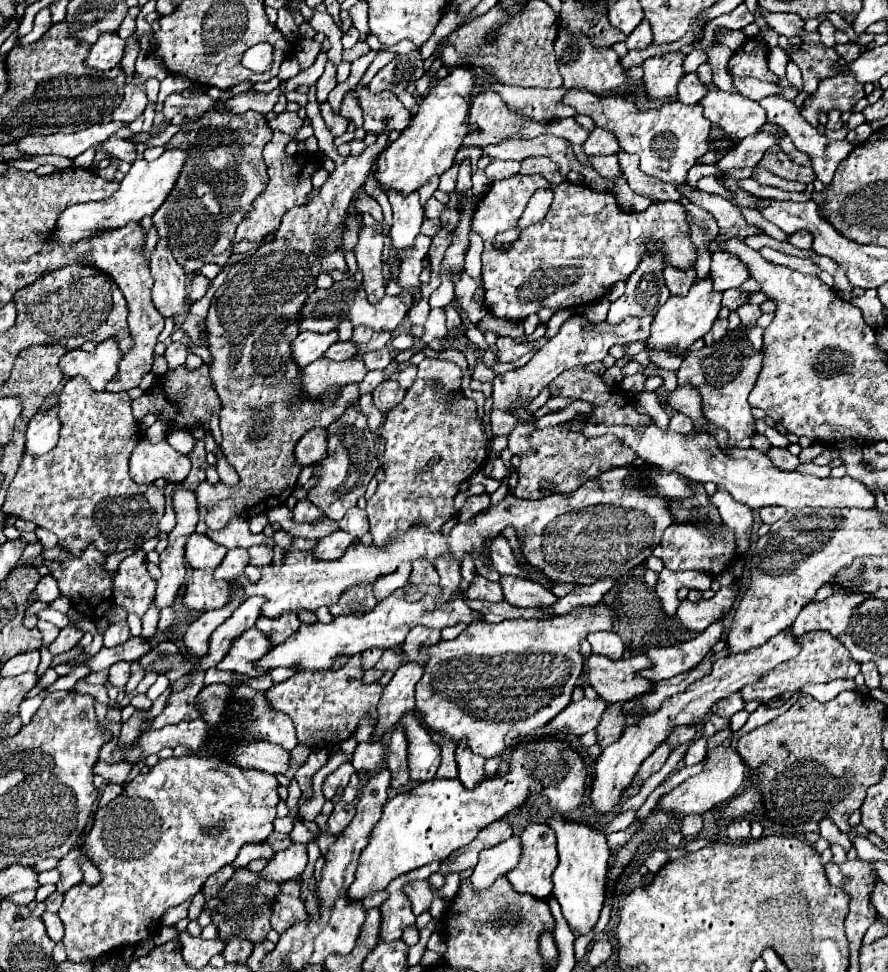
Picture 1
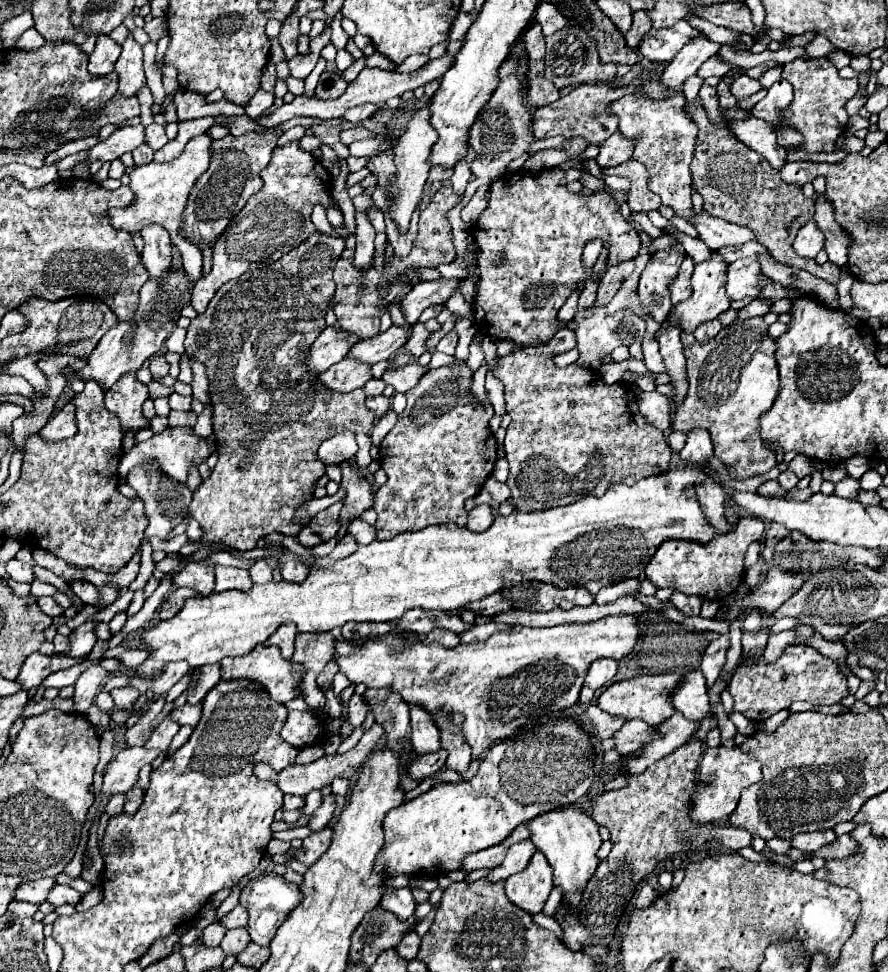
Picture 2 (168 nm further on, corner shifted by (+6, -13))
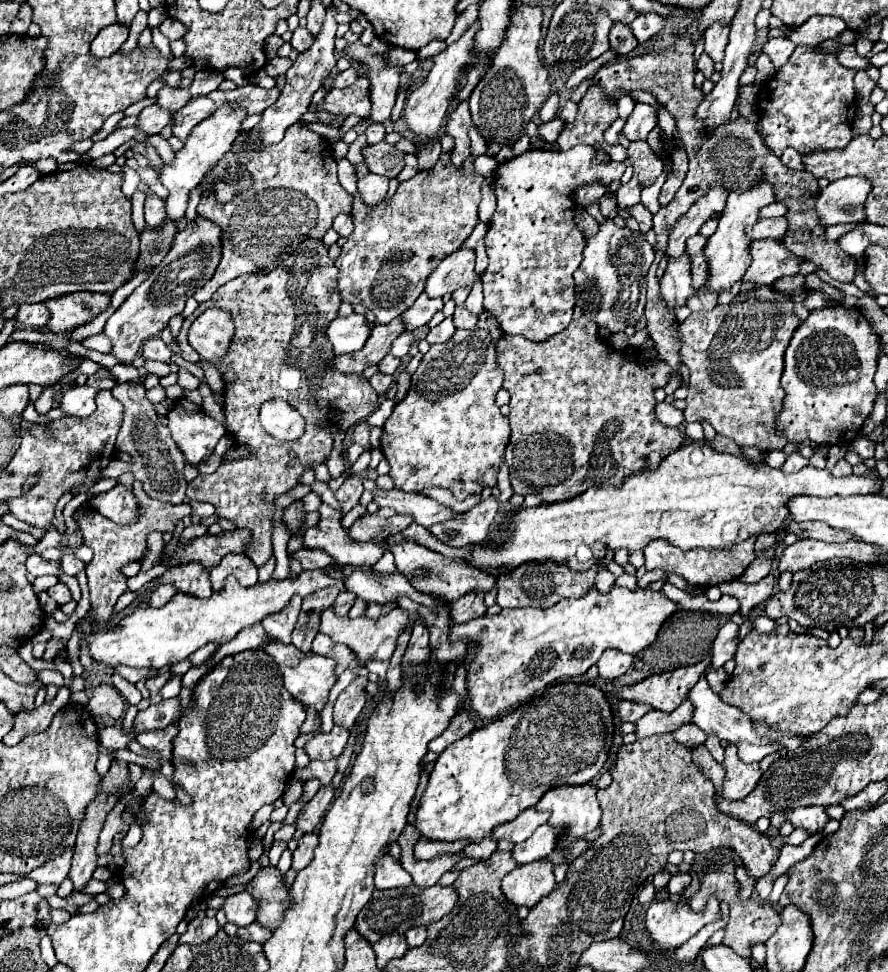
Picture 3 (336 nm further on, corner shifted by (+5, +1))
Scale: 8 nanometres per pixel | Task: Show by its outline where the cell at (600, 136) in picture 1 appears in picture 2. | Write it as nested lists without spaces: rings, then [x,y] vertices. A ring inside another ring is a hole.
[[[615,132],[611,138],[607,138],[601,144],[601,152],[597,156],[597,164],[601,168],[619,166],[619,164],[623,164],[623,162],[627,162],[631,158],[633,148],[635,148],[635,140],[627,140],[625,136],[619,136],[619,132]]]

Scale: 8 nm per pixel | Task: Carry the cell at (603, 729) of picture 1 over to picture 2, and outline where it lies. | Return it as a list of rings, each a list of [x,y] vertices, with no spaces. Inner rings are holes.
[[[629,720],[615,736],[617,742],[617,750],[627,756],[631,752],[641,750],[645,744],[649,744],[651,740],[659,738],[659,732],[655,728],[651,728],[647,722],[643,720]]]

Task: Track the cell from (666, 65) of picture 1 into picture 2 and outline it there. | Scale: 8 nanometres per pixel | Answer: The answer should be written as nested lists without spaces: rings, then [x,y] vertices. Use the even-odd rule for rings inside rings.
[[[699,36],[697,40],[691,40],[691,44],[687,44],[677,56],[675,60],[667,66],[667,70],[661,74],[661,82],[665,88],[679,88],[683,86],[683,82],[689,76],[695,76],[699,66],[713,54],[717,54],[721,48],[721,44],[711,42],[709,38]]]

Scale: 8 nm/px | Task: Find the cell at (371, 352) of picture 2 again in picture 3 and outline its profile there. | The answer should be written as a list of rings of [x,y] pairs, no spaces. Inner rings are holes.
[[[424,292],[416,298],[416,302],[404,310],[400,314],[400,320],[404,322],[404,330],[406,332],[412,332],[416,328],[422,328],[428,324],[428,320],[438,312],[442,310],[442,298],[428,298]]]

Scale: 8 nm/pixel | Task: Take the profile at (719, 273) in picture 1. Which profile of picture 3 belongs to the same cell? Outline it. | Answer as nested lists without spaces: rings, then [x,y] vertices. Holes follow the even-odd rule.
[[[752,240],[750,242],[750,268],[742,282],[754,280],[756,286],[770,286],[774,280],[798,274],[800,258],[790,254],[780,240]]]

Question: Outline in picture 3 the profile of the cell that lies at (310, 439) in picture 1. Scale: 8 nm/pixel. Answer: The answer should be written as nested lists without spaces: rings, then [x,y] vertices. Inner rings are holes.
[[[360,422],[354,432],[352,432],[352,442],[368,448],[370,446],[370,436],[368,436],[368,424],[366,422]]]

